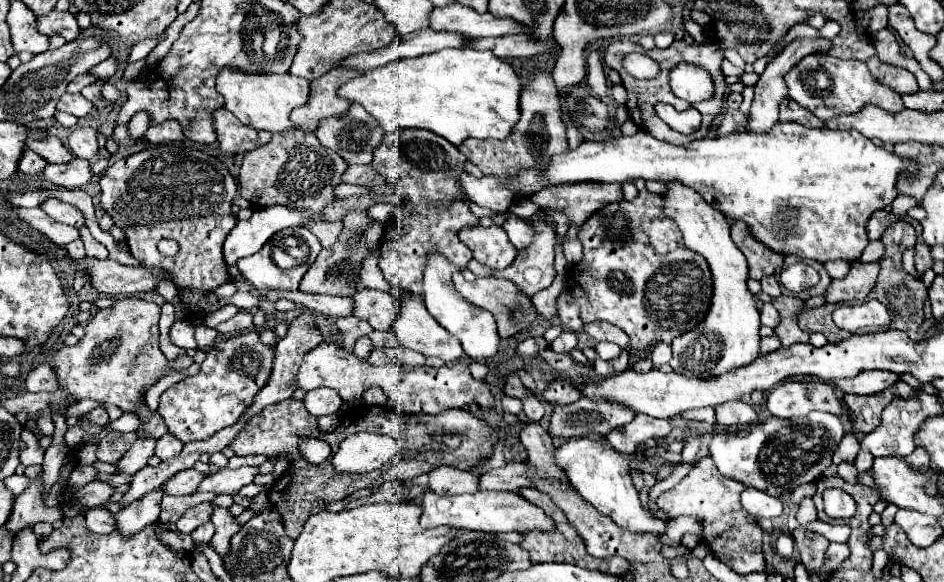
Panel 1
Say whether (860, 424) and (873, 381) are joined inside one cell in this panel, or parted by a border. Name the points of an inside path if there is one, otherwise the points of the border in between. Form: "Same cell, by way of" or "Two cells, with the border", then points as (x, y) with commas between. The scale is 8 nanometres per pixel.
Two cells, with the border (843, 394), (854, 394), (857, 396), (875, 395), (901, 381)

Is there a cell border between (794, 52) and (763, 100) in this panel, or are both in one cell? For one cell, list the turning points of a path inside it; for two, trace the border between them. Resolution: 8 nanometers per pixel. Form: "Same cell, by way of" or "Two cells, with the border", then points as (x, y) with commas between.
Same cell, by way of (770, 74)

